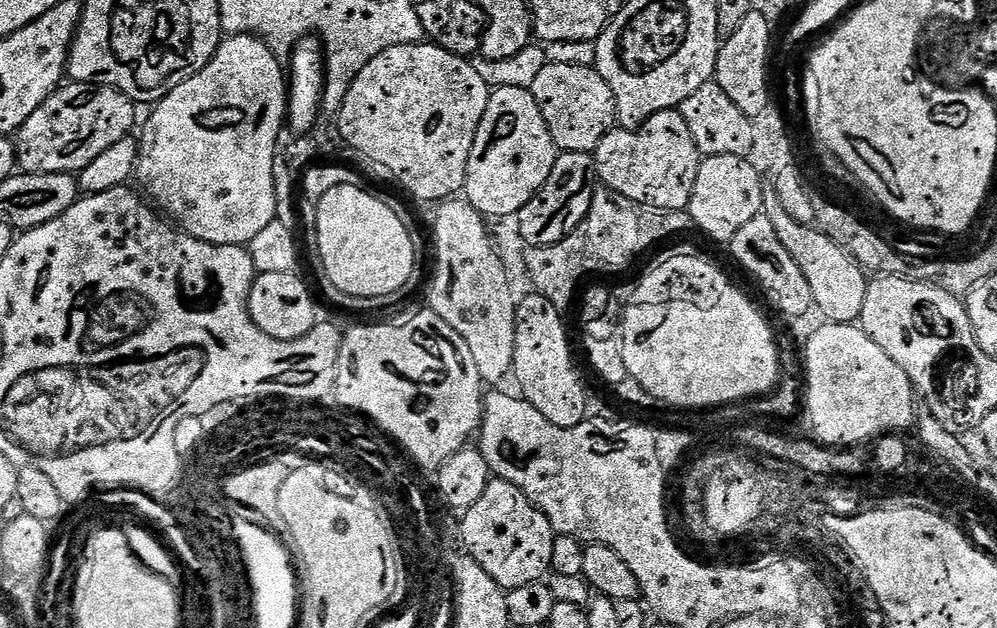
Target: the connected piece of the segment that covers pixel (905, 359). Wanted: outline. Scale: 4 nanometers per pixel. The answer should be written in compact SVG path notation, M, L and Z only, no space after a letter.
M876 276L869 283L858 324L890 358L894 358L894 362L898 362L898 366L902 366L902 370L906 370L919 399L921 396L935 416L940 414L940 407L929 384L929 365L936 357L953 350L966 355L978 351L965 301L932 284L906 280L903 276Z

